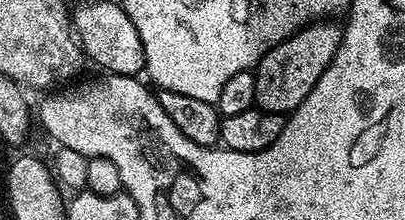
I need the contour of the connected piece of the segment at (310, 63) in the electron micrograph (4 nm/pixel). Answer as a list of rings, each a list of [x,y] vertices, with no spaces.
[[[321,19],[304,26],[299,33],[293,33],[286,38],[278,47],[274,47],[260,60],[254,72],[256,75],[256,105],[271,113],[289,114],[297,109],[310,95],[314,83],[322,79],[322,71],[330,67],[334,55],[340,46],[342,32],[335,20]]]

